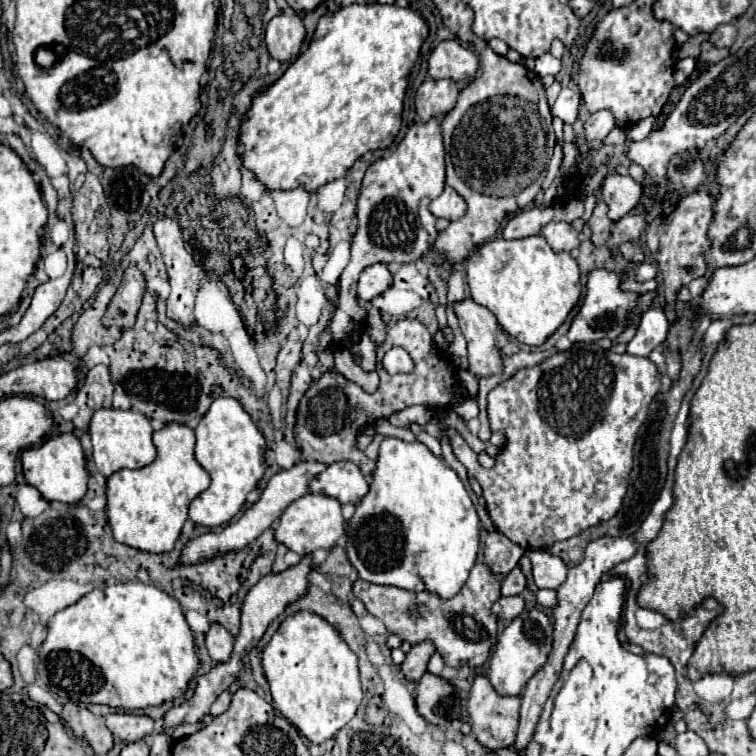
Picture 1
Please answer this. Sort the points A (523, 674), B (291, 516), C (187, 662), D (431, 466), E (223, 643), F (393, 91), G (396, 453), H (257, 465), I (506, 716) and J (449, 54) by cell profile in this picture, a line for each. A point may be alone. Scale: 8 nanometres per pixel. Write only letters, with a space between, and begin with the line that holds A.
A
B
C
D G
E
F
H
I
J

